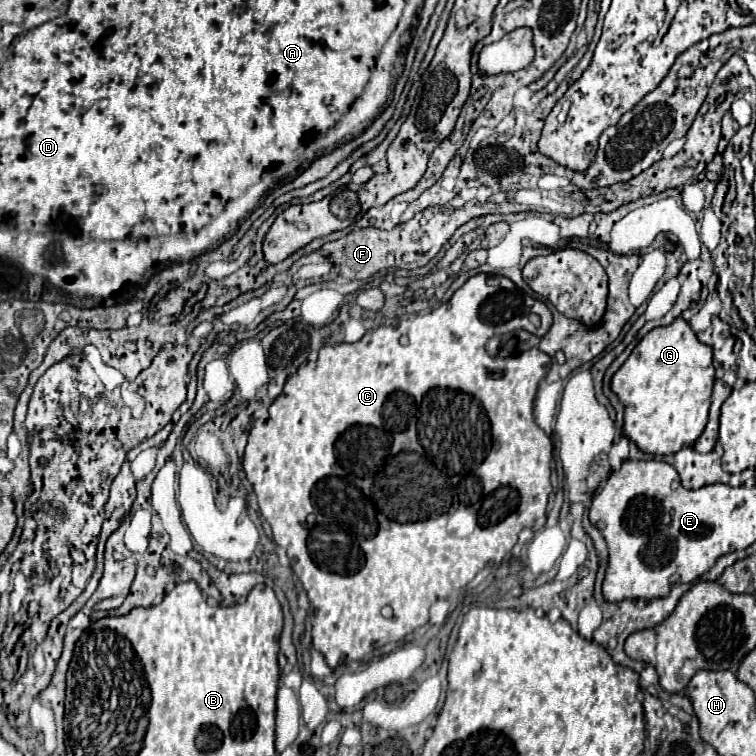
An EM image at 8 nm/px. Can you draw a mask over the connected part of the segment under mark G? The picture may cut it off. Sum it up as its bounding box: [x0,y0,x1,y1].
[612,319,716,455]

